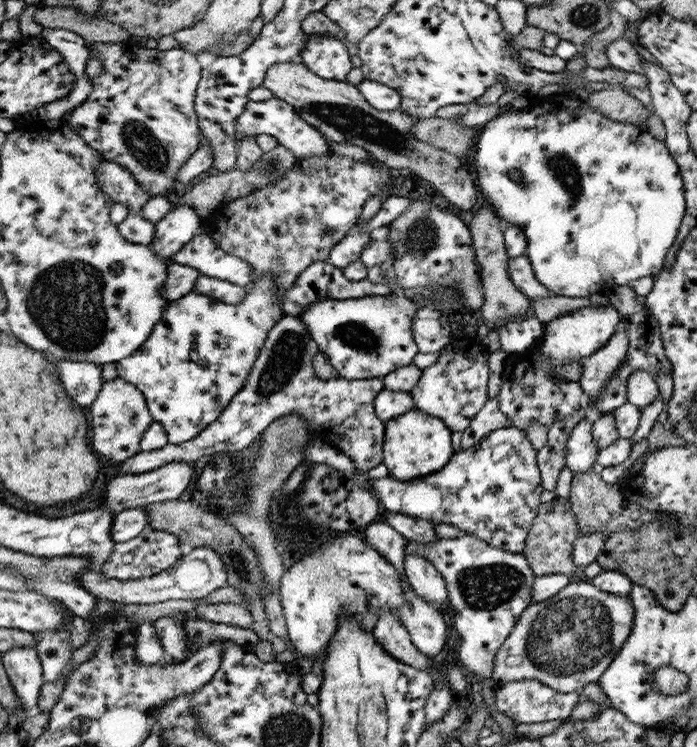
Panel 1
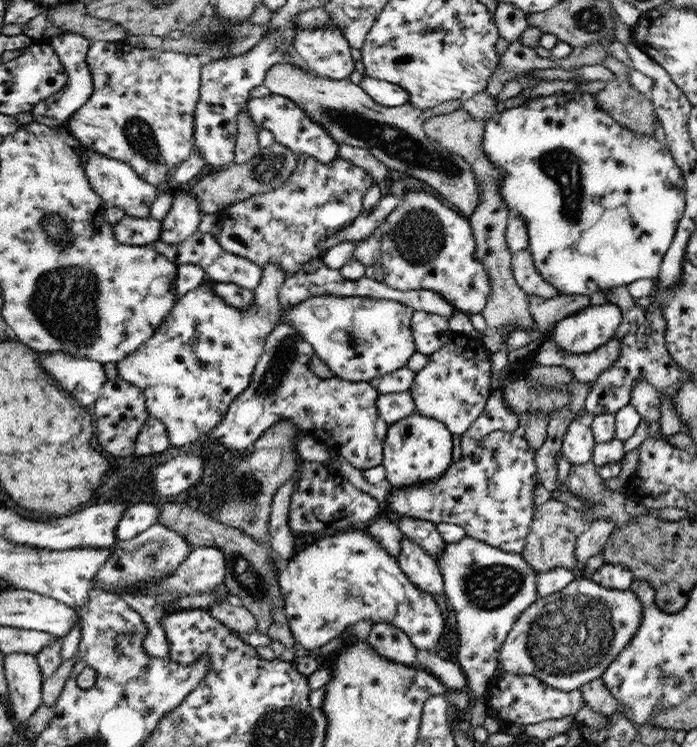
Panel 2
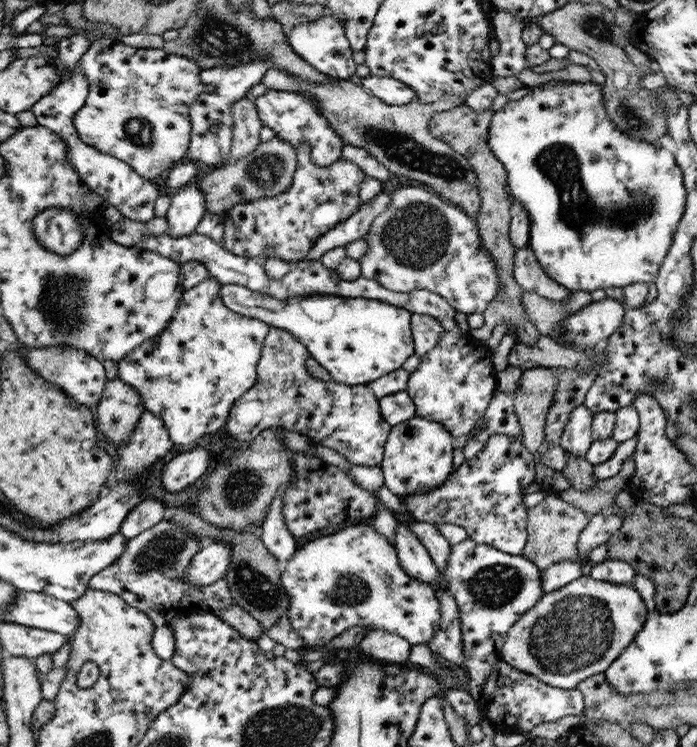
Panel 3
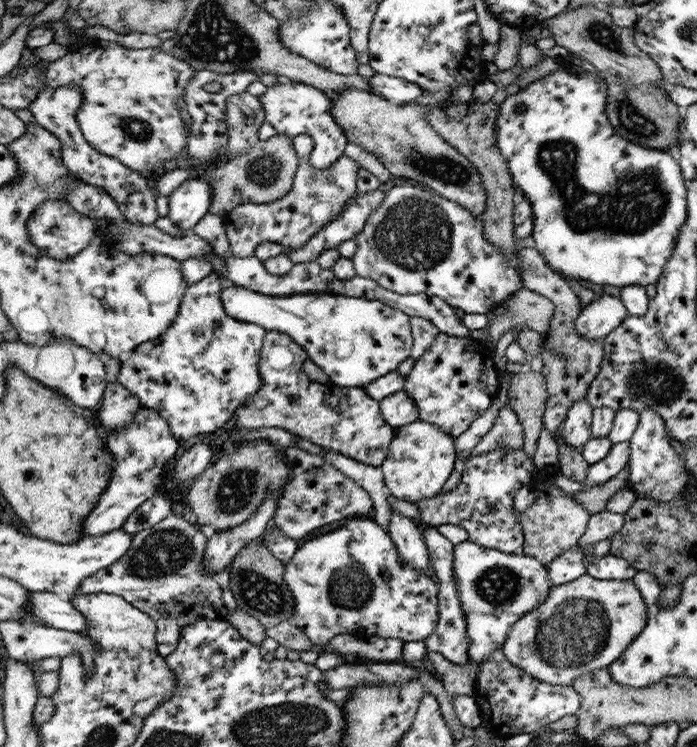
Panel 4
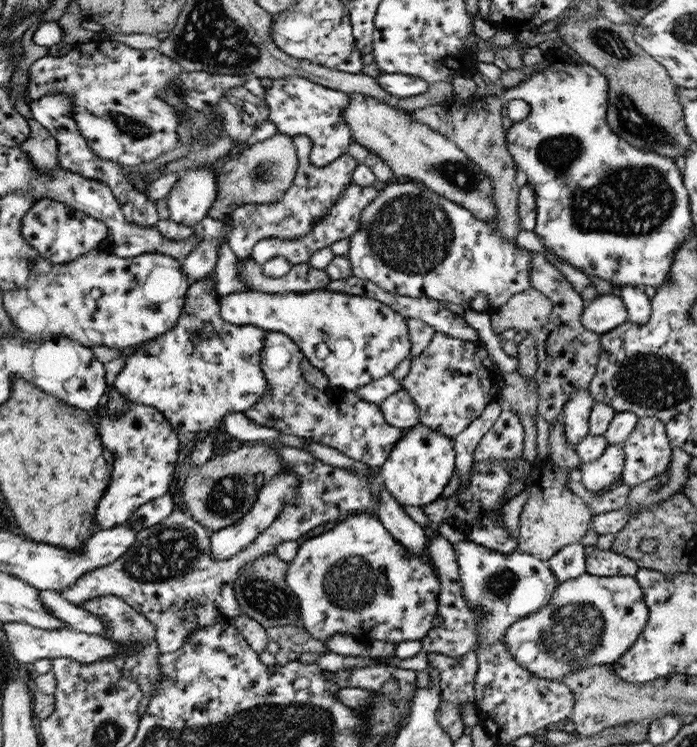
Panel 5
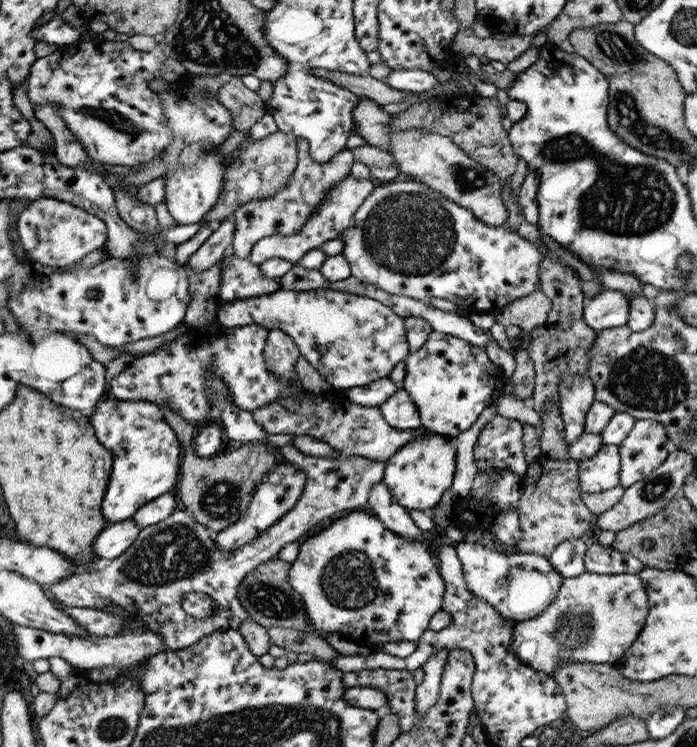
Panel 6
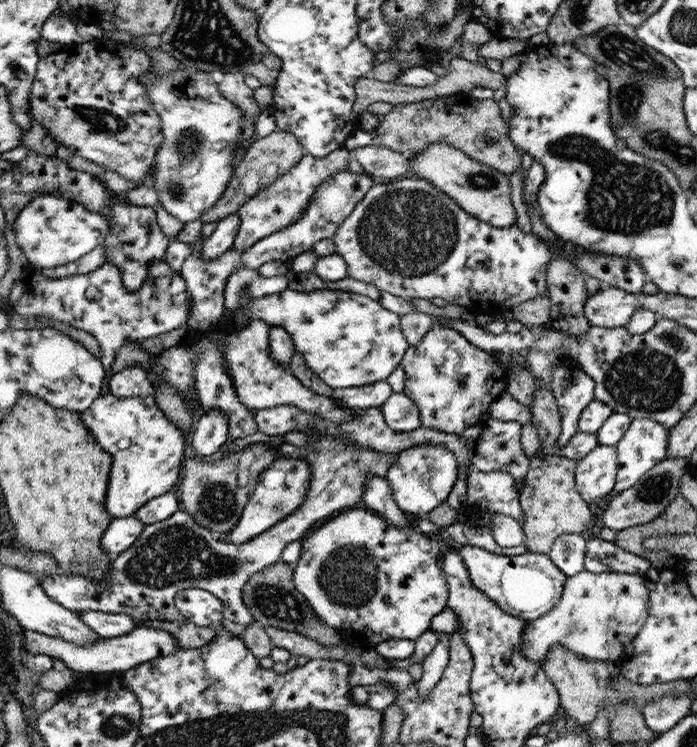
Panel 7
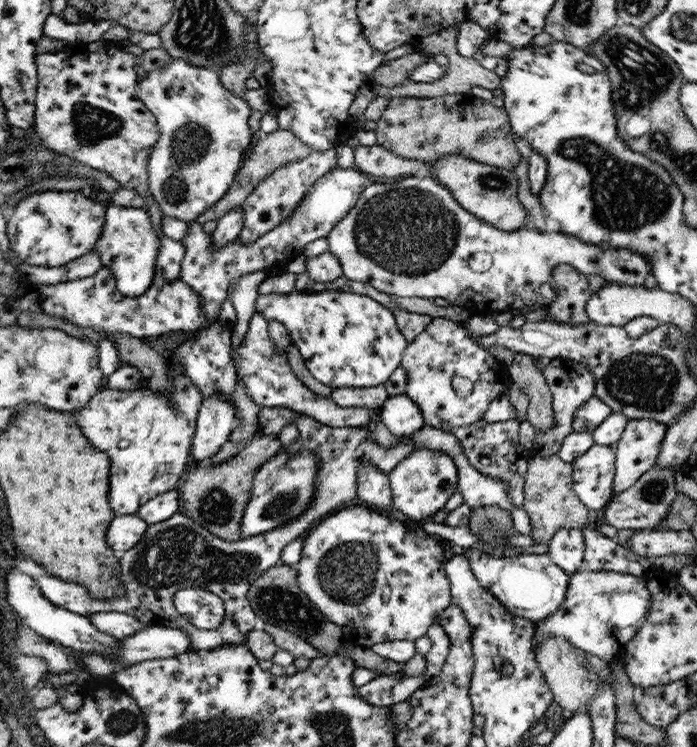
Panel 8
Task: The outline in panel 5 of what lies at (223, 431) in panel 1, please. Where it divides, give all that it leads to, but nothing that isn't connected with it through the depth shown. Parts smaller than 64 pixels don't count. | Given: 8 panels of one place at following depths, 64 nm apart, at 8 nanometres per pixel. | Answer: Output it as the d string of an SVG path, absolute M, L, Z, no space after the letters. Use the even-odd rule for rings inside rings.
M268 331L262 350L261 369L266 375L268 394L241 414L258 426L274 428L281 434L293 434L339 450L354 460L376 468L388 458L392 447L404 436L405 429L388 424L382 410L372 402L364 402L352 390L332 386L332 396L325 389L312 386L301 373L299 364L304 353L286 334Z

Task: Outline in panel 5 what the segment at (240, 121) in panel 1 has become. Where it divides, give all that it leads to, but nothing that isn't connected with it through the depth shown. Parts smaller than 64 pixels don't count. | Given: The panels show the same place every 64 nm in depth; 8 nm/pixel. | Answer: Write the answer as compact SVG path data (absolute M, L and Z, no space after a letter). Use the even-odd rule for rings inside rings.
M288 76L282 79L274 79L272 86L264 92L262 97L265 99L269 110L269 119L276 125L278 133L291 137L304 135L310 138L312 142L310 154L312 164L320 167L326 166L347 152L353 138L350 127L343 119L343 110L348 106L349 93L320 86L319 83L301 76Z

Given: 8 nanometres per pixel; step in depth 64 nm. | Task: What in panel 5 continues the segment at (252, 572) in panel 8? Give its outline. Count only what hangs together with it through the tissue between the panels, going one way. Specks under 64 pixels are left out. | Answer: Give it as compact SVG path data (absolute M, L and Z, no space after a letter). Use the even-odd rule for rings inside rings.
M280 446L280 454L284 457L286 469L295 472L299 478L299 486L295 499L288 503L279 517L265 530L255 542L252 542L246 549L228 560L216 560L211 553L211 540L206 535L205 526L196 522L196 519L187 517L182 511L174 511L168 517L144 530L137 531L135 545L131 547L119 560L111 562L103 568L91 570L83 574L72 586L59 592L65 599L68 599L76 606L82 606L83 602L94 597L105 597L114 595L124 599L130 606L146 615L156 626L157 636L155 637L161 654L173 653L178 650L189 637L189 634L198 627L210 626L227 622L233 624L233 620L242 613L239 601L235 598L234 584L243 568L249 565L255 558L272 552L276 546L284 542L302 541L306 532L324 526L326 522L342 522L349 516L364 512L372 512L373 498L369 484L375 478L376 467L369 466L365 474L353 472L351 468L340 468L332 466L331 463L324 463L316 459L306 449L292 446Z

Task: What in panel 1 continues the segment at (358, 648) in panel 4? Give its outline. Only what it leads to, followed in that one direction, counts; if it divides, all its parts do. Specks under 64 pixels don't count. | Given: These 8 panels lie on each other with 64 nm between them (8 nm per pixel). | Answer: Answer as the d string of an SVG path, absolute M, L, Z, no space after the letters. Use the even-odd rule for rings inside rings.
M388 611L379 616L375 627L371 631L373 632L373 637L384 647L384 650L387 650L396 660L433 675L433 689L428 695L427 703L425 704L426 730L433 722L440 720L442 715L446 714L446 711L450 708L451 702L458 696L458 694L448 686L436 663L414 646L410 633L406 630L404 623L401 622L402 619L396 611Z

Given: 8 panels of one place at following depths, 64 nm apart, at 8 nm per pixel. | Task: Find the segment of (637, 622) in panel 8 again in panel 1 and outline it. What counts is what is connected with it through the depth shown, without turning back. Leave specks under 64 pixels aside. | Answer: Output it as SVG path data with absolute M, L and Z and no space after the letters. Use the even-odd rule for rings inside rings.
M590 581L569 582L552 598L533 602L524 610L508 638L497 650L491 678L497 684L534 678L564 694L580 691L587 684L598 681L614 660L631 633L634 613L629 595L616 596L609 592L602 592Z

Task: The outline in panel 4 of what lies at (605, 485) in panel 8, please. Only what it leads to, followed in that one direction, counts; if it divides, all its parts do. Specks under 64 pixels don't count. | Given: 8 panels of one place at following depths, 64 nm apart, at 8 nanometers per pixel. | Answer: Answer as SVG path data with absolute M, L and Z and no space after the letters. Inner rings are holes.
M628 441L613 444L606 458L588 467L587 488L614 478L627 465L630 456L629 450L630 443Z

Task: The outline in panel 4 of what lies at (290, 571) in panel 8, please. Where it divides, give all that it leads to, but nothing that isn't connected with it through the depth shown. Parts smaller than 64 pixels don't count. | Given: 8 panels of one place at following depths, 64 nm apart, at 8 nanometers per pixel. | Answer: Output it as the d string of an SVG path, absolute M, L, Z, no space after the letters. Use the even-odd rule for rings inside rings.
M261 539L252 540L246 548L231 562L231 590L238 600L238 609L259 620L265 629L279 625L282 621L291 621L295 610L295 597L286 583L286 567L266 546Z

